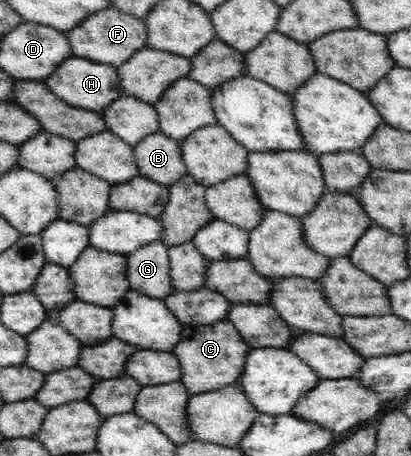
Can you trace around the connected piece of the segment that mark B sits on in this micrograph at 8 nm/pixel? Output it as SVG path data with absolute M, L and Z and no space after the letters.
M155 132L145 136L132 149L141 177L171 187L189 175L177 139Z

